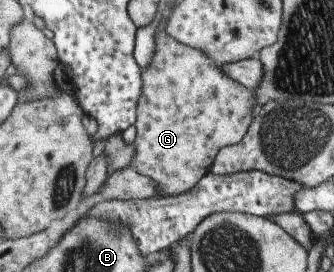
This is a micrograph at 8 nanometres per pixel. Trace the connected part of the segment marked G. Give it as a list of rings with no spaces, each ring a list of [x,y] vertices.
[[[168,18],[160,20],[154,37],[155,52],[142,70],[143,94],[137,100],[137,120],[134,124],[137,134],[133,144],[135,156],[130,166],[157,184],[159,197],[173,198],[188,193],[199,184],[201,178],[210,172],[219,150],[241,142],[255,118],[258,106],[255,93],[227,78],[227,74],[223,74],[221,67],[207,58],[207,54],[169,36],[167,21]]]

